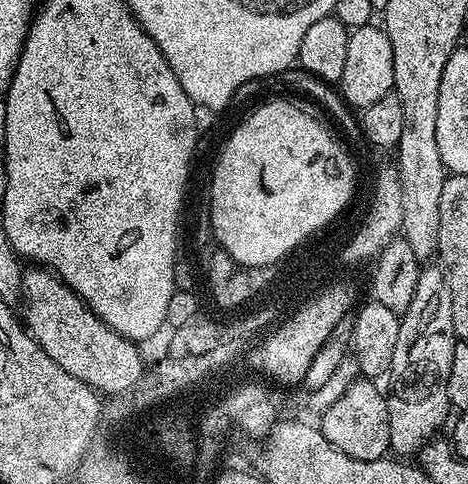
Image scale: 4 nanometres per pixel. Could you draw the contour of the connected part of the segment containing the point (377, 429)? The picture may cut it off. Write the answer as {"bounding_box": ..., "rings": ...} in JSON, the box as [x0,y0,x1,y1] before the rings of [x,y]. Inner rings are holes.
{"bounding_box":[319,381,389,461],"rings":[[[354,381],[345,388],[340,396],[328,407],[324,408],[325,415],[319,422],[319,430],[323,437],[335,449],[339,449],[347,457],[355,457],[359,461],[375,461],[376,459],[386,458],[389,451],[389,418],[387,417],[386,396],[376,387],[373,381]]]}

